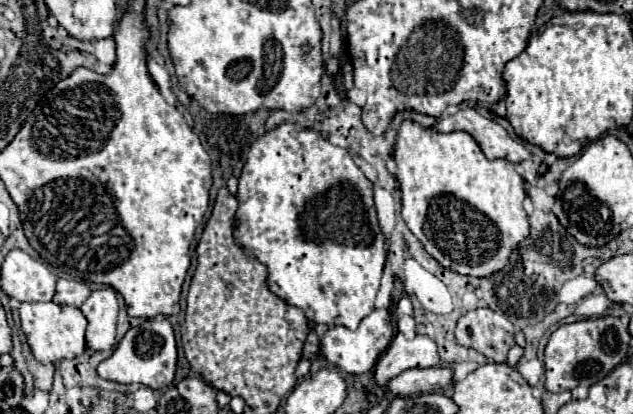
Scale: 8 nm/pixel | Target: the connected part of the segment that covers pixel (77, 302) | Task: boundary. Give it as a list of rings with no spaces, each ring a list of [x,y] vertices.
[[[57,280],[57,292],[53,296],[55,304],[63,304],[63,306],[81,306],[87,298],[89,298],[91,290],[85,282],[79,280]]]

